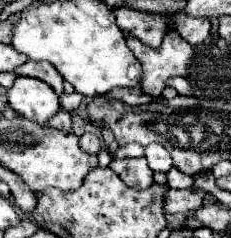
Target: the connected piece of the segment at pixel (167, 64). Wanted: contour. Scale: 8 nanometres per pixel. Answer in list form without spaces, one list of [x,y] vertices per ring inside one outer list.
[[[173,29],[165,35],[159,51],[149,49],[135,37],[127,35],[127,45],[143,65],[143,91],[151,97],[159,97],[165,81],[175,75],[185,75],[193,57],[193,47],[181,39]]]

